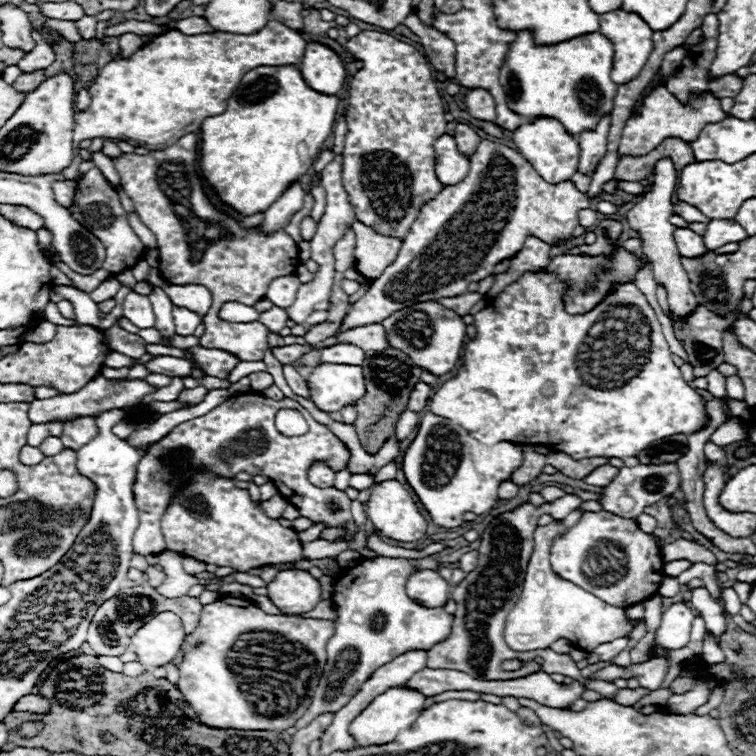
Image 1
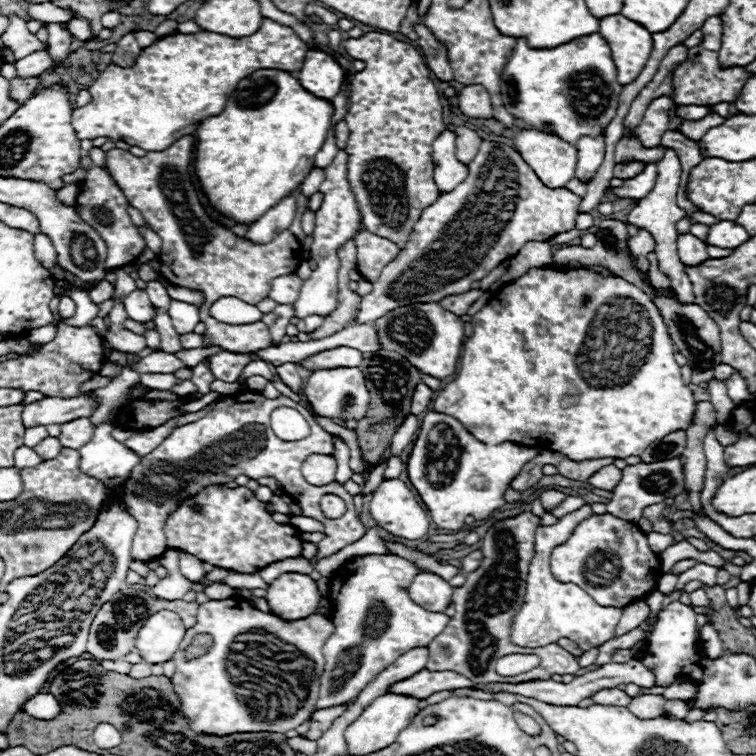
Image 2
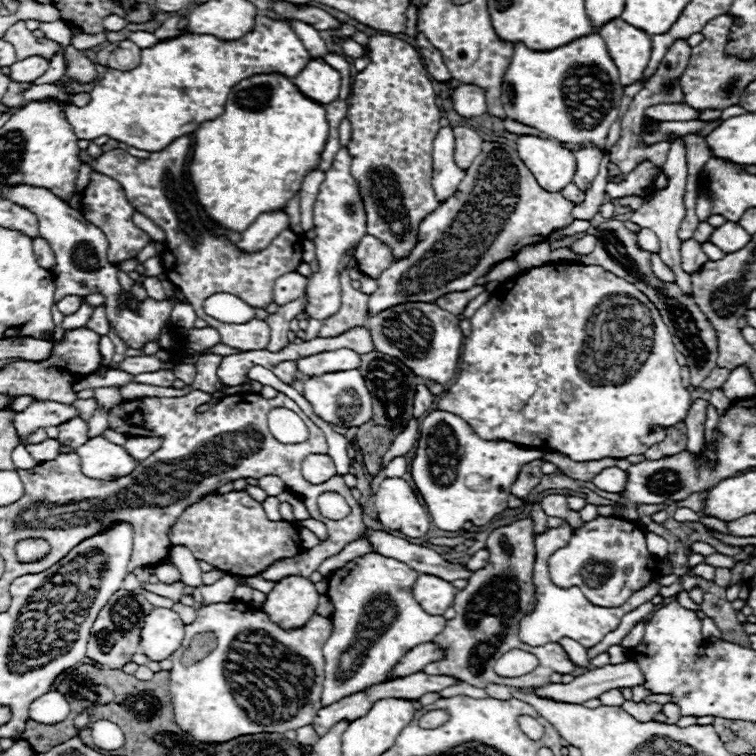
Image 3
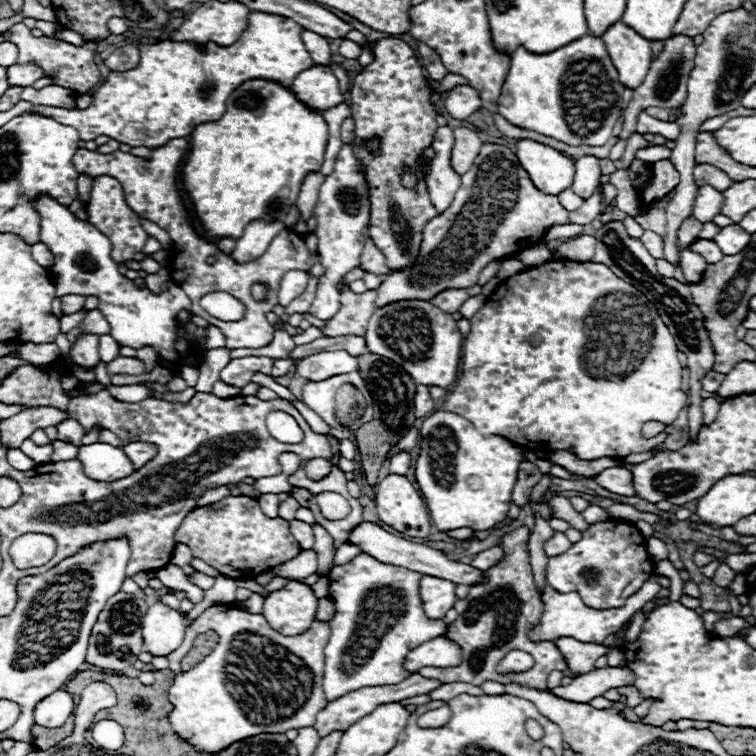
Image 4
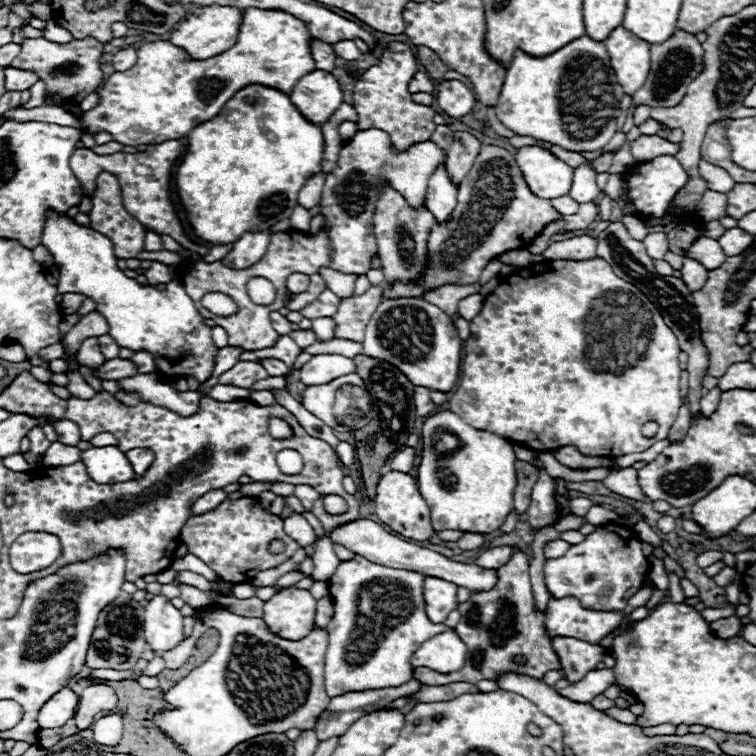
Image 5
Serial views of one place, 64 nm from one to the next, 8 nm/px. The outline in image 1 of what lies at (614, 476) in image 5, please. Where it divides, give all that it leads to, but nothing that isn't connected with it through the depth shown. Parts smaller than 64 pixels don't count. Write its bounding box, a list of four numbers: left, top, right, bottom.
[584,464,618,486]

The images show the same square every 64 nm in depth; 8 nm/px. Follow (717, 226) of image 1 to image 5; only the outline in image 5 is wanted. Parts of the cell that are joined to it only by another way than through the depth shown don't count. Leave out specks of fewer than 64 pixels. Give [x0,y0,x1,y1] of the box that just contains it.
[718,228,752,256]

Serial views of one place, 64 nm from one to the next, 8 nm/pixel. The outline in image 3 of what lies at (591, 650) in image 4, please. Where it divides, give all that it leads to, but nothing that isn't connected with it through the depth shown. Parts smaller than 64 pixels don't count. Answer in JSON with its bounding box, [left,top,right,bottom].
[558,638,588,666]

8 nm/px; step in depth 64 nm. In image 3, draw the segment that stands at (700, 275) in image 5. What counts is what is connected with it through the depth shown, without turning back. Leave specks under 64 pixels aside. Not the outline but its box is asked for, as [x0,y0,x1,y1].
[680,238,708,274]

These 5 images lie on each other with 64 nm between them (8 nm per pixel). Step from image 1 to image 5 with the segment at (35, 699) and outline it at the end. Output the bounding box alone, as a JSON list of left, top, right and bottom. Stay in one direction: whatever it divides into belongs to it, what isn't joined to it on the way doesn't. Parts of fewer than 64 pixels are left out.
[38,686,78,728]

